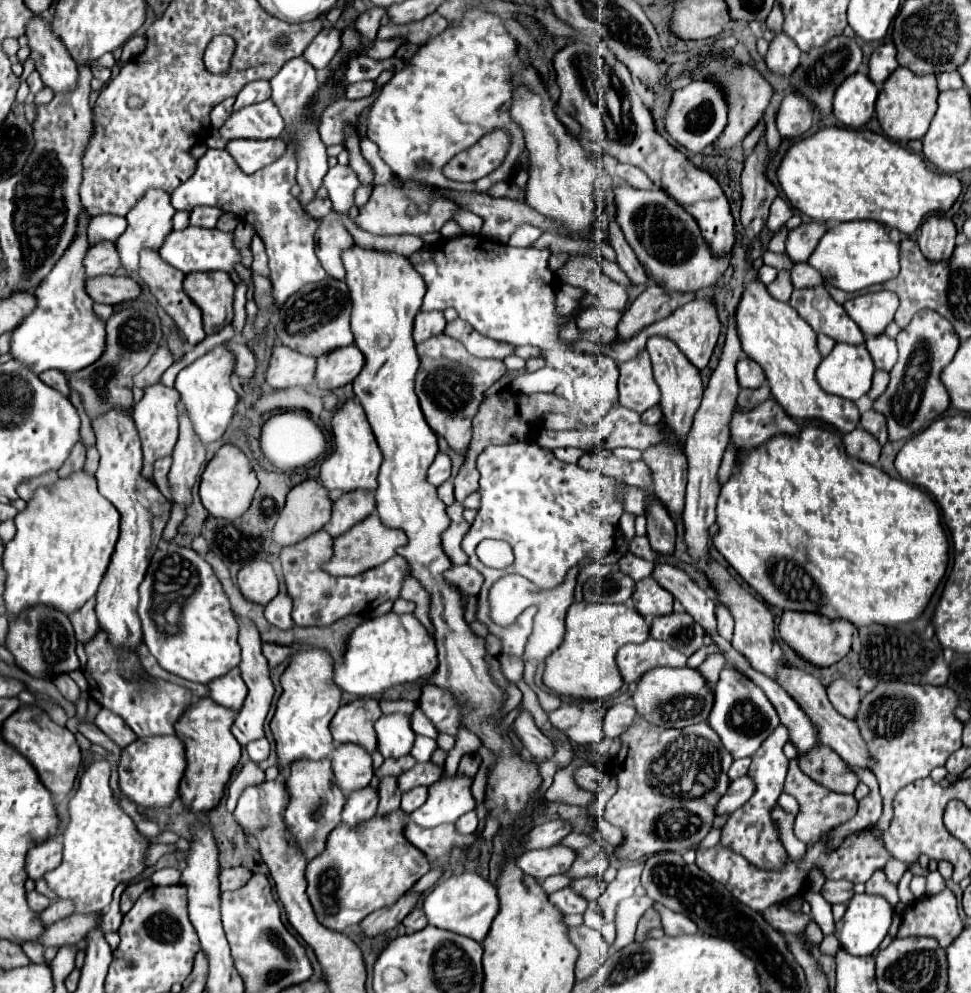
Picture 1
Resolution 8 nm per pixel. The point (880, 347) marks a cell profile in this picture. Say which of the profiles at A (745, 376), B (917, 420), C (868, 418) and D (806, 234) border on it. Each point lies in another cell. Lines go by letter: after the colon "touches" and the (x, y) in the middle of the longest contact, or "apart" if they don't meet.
A: apart
B: touches (897, 355)
C: apart
D: apart

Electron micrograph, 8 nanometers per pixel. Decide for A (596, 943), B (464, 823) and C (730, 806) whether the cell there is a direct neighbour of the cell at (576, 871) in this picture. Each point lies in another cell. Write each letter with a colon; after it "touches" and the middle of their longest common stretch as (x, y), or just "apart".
A: apart
B: apart
C: apart

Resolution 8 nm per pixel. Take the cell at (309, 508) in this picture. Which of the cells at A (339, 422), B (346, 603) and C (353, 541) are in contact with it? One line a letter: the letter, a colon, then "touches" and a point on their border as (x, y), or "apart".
A: touches (322, 485)
B: touches (301, 539)
C: apart

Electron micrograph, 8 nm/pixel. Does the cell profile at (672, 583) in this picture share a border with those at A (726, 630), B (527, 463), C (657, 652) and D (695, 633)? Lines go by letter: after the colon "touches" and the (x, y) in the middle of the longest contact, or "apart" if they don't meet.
A: touches (715, 620)
B: apart
C: apart
D: touches (694, 619)

